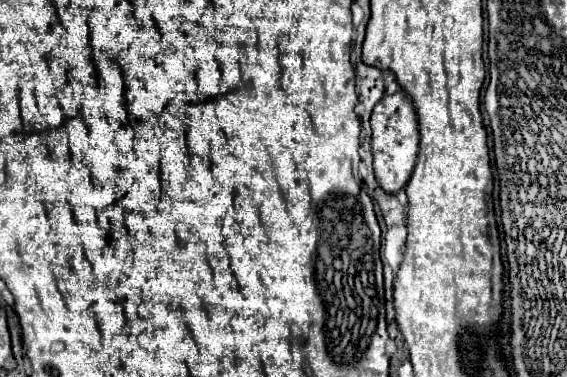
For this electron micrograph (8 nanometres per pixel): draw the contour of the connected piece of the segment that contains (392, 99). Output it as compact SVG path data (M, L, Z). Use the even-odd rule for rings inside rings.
M400 88L396 94L384 94L372 112L372 154L374 154L374 174L378 184L386 192L398 192L406 186L418 154L418 118L412 98Z

